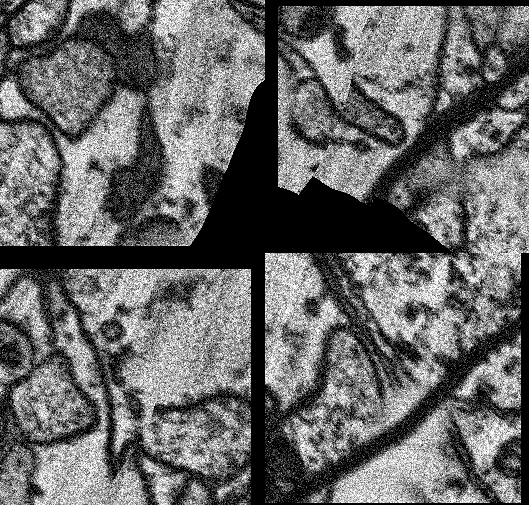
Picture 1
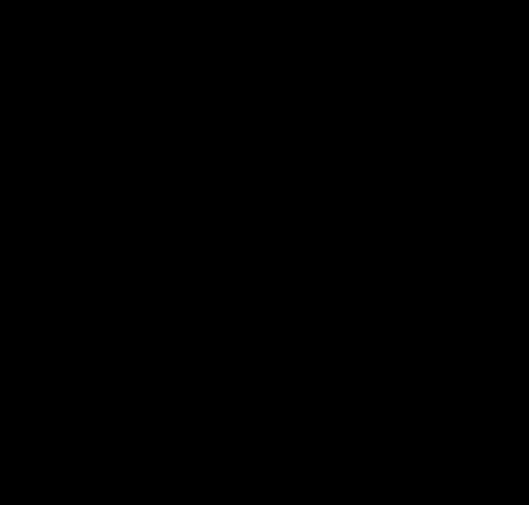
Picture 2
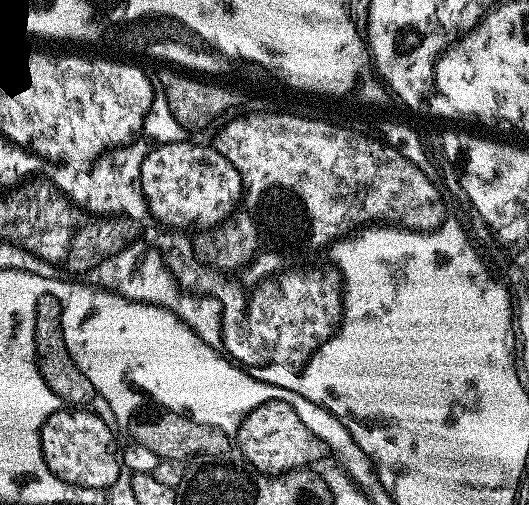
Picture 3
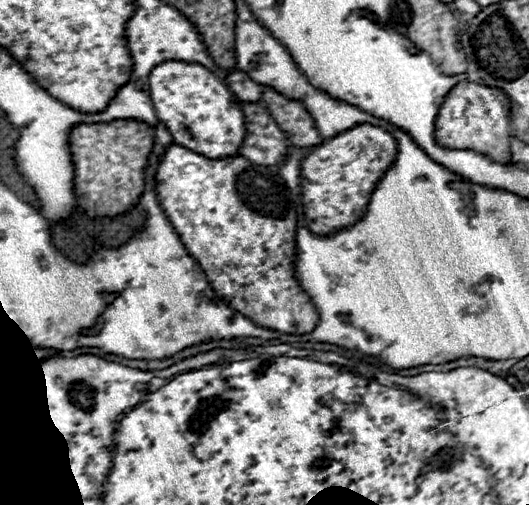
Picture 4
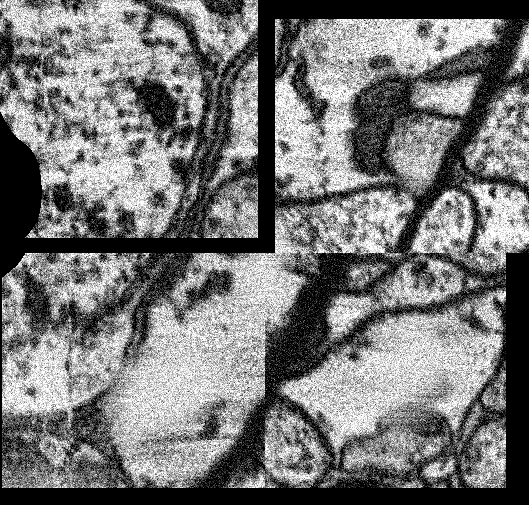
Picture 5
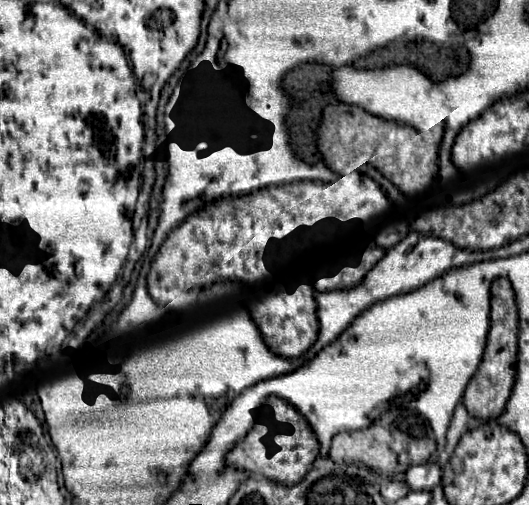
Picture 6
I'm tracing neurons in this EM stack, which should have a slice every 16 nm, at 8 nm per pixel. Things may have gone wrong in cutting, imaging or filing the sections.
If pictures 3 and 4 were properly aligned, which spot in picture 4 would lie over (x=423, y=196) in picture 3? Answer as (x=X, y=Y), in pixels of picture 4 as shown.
(x=285, y=318)

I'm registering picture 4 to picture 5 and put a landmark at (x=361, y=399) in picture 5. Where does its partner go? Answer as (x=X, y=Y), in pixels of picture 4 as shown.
(x=400, y=77)

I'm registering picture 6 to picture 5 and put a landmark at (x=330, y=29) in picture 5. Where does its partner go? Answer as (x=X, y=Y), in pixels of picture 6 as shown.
(x=252, y=4)

